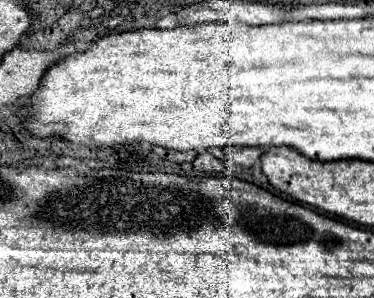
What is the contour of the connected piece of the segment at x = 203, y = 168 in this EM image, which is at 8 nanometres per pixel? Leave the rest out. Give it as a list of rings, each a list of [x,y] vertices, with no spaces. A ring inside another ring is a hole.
[[[200,152],[198,158],[192,162],[192,166],[198,172],[204,172],[204,174],[216,174],[216,172],[222,172],[222,168],[224,168],[222,162],[216,156],[208,154],[208,152]]]

